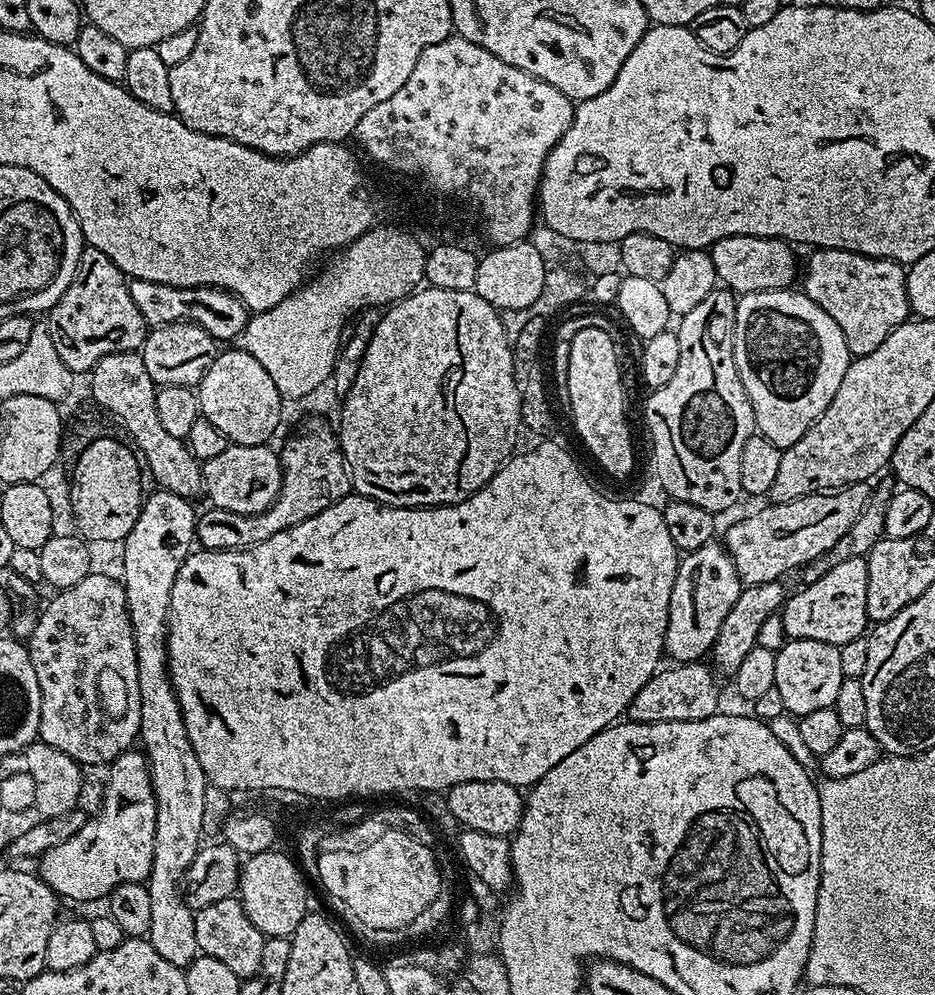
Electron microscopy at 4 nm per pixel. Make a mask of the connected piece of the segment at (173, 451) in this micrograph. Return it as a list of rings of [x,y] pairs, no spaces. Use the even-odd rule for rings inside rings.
[[[139,351],[106,354],[92,367],[93,388],[91,399],[96,400],[97,409],[105,413],[116,412],[132,429],[133,436],[140,440],[144,448],[143,456],[151,460],[148,472],[157,480],[159,487],[166,492],[173,492],[182,498],[195,501],[196,495],[204,492],[204,469],[201,461],[188,449],[187,443],[162,427],[158,419],[156,405],[157,384],[146,374],[146,366],[142,362]]]

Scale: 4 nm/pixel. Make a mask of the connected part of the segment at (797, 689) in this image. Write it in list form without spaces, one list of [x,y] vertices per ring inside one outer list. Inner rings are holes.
[[[788,640],[776,653],[774,682],[778,694],[782,694],[785,713],[793,712],[793,717],[810,714],[810,710],[833,707],[844,679],[840,649],[835,644],[813,640]]]

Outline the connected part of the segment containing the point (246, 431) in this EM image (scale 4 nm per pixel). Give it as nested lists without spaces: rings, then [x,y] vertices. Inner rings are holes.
[[[235,346],[229,348],[229,352],[217,354],[210,370],[206,370],[199,382],[200,415],[214,422],[214,426],[226,434],[229,444],[268,444],[280,424],[282,397],[278,394],[278,386],[274,386],[270,373],[254,354]]]

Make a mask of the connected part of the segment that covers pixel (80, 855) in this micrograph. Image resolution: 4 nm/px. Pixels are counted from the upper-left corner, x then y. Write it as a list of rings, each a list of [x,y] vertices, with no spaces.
[[[140,750],[126,751],[112,761],[107,772],[108,785],[104,788],[104,808],[98,809],[96,816],[94,812],[94,815],[82,826],[82,830],[78,830],[78,834],[66,838],[66,842],[61,842],[60,845],[54,846],[52,850],[46,850],[46,854],[39,857],[38,860],[38,865],[40,864],[40,868],[38,867],[40,879],[45,880],[45,882],[55,890],[57,897],[63,898],[65,901],[67,901],[66,899],[103,901],[118,886],[122,886],[123,884],[138,884],[147,881],[150,870],[152,869],[152,863],[154,862],[154,830],[156,829],[156,799],[154,798],[154,790],[152,789],[152,779],[148,773],[148,757]]]

